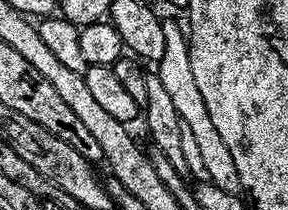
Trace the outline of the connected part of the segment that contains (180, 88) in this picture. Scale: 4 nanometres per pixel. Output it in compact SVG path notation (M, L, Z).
M163 21L164 28L164 56L156 63L156 73L160 84L164 84L176 112L182 117L182 123L188 124L192 130L193 137L200 147L201 158L208 168L211 176L211 184L216 188L224 188L224 192L242 194L243 189L240 184L240 172L236 172L236 163L232 160L232 152L228 152L228 144L220 137L220 132L216 132L216 124L212 124L212 116L208 116L208 107L204 104L204 99L200 97L200 88L196 85L196 76L192 76L192 60L190 59L190 43L187 35L174 22Z

